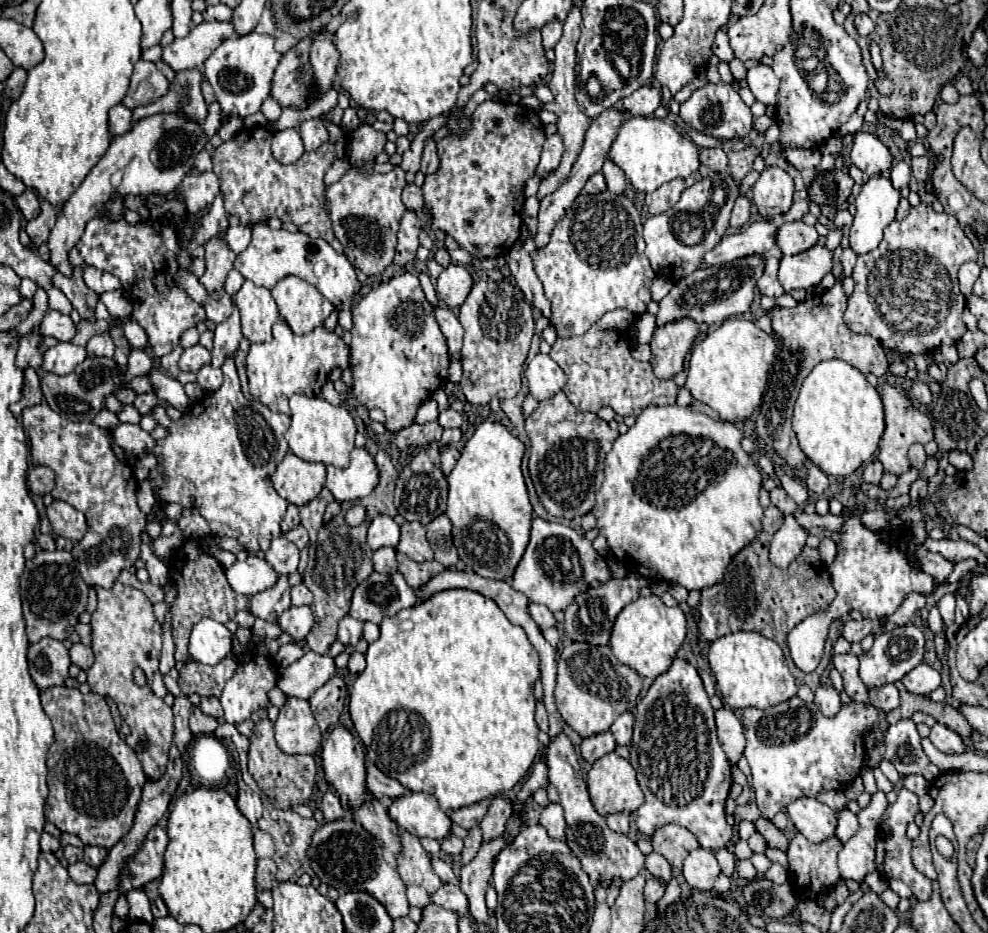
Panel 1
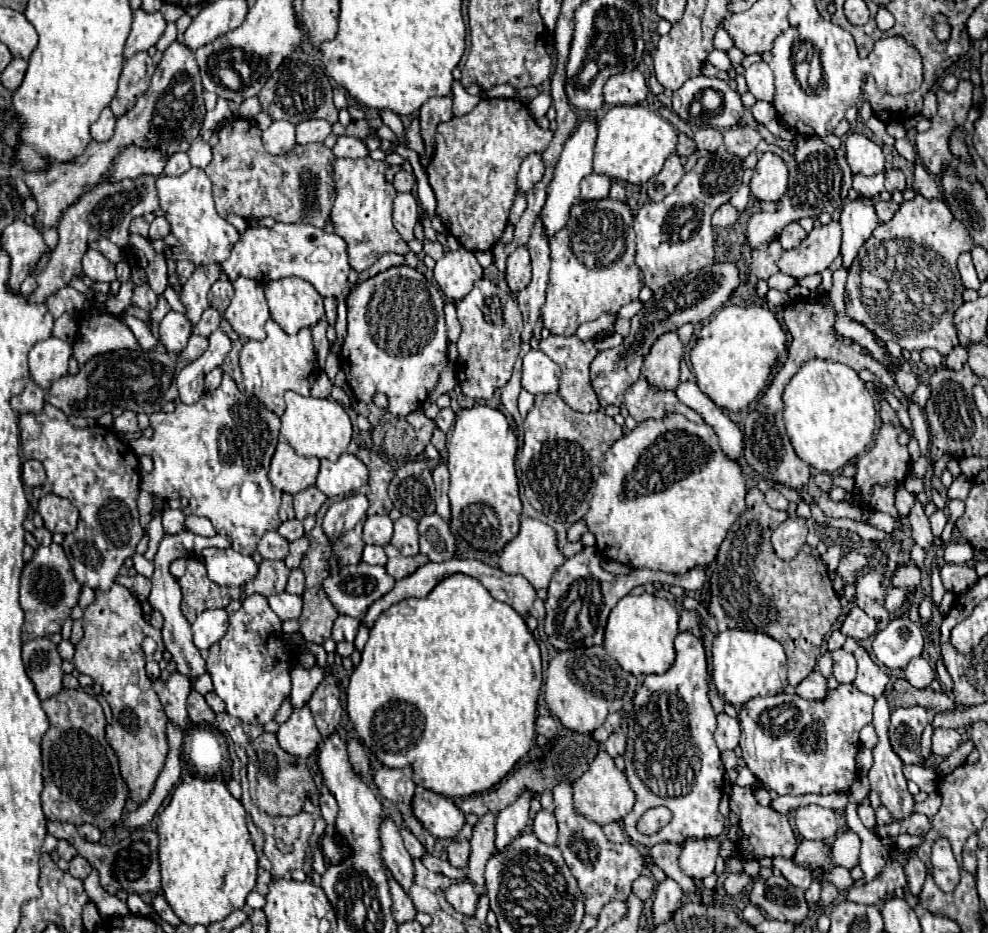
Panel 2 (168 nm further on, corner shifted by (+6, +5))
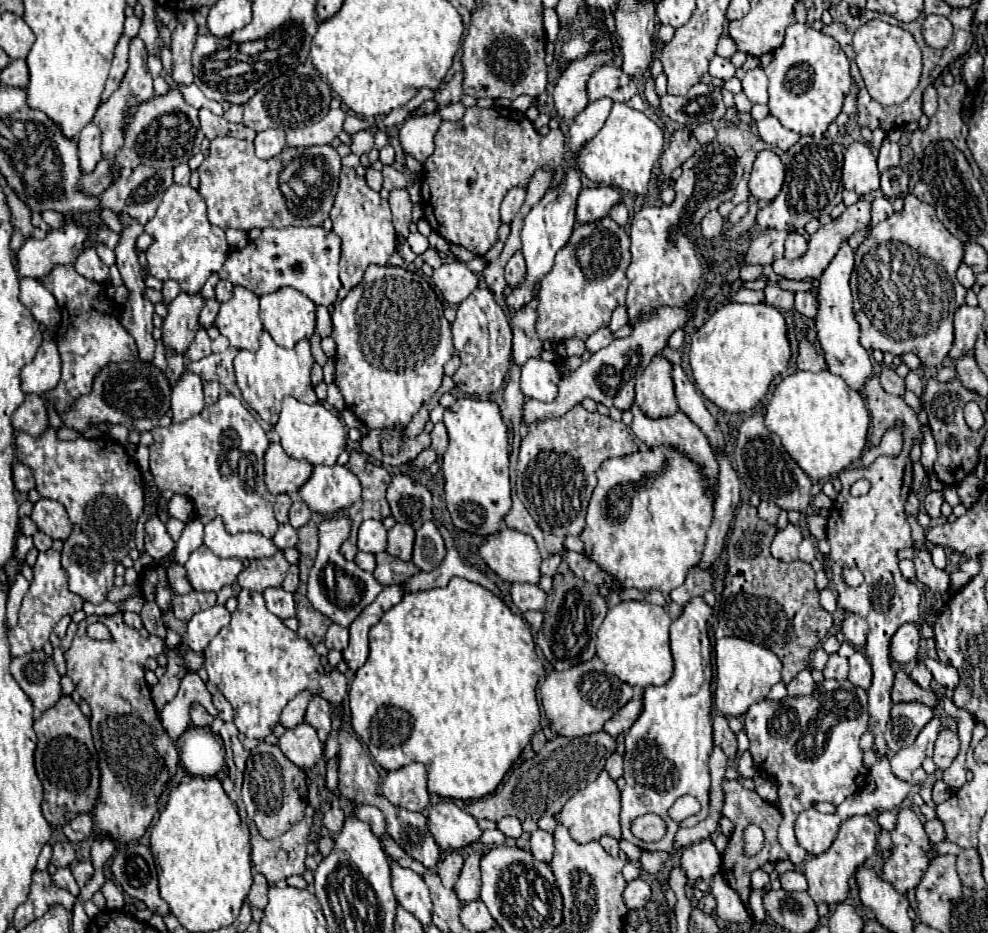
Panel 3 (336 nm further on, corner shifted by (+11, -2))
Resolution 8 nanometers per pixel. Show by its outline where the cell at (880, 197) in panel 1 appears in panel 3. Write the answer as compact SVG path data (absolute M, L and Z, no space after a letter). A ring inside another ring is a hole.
M844 243L838 255L824 269L818 285L818 315L816 315L816 335L820 343L820 351L828 363L828 371L840 375L852 389L862 389L864 383L872 375L870 353L860 345L860 325L856 323L852 311L852 295L850 295L850 275L854 269L854 253L848 243Z

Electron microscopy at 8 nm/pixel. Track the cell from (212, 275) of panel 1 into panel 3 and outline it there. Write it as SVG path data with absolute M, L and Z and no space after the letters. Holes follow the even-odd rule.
M180 293L170 305L162 325L162 343L166 351L184 355L190 347L196 331L200 329L198 317L204 307L202 295Z

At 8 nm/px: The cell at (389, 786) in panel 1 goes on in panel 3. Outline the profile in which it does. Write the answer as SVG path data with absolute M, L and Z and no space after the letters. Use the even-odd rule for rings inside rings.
M410 763L386 775L382 783L382 795L396 807L404 807L408 811L424 811L430 805L426 781L428 769L422 763Z

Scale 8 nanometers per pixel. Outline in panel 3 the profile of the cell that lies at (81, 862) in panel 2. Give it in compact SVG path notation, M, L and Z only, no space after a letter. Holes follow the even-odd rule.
M78 861L78 863L72 865L72 875L74 875L76 883L78 883L80 887L84 887L84 885L92 879L92 875L94 875L94 867L92 867L90 861Z

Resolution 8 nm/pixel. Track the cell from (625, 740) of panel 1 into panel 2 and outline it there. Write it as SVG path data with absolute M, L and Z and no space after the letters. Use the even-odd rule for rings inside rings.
M615 728L615 732L607 738L607 742L603 744L603 750L609 754L609 756L617 756L617 754L623 754L625 752L625 742L627 742L627 736L625 736L625 730L623 728Z

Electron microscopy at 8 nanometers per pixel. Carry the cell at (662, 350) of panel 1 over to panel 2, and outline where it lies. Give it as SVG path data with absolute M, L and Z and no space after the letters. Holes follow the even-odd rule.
M677 332L661 334L649 354L645 356L641 374L653 384L655 388L675 390L679 386L679 362L683 358L683 342L679 340Z

